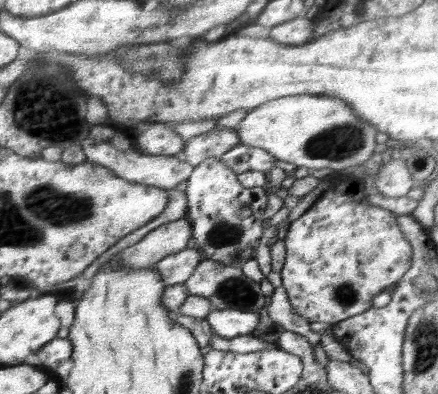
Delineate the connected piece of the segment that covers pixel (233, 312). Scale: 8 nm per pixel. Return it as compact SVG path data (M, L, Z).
M239 309L212 310L205 319L213 333L228 339L252 334L259 324L257 313L243 312Z

